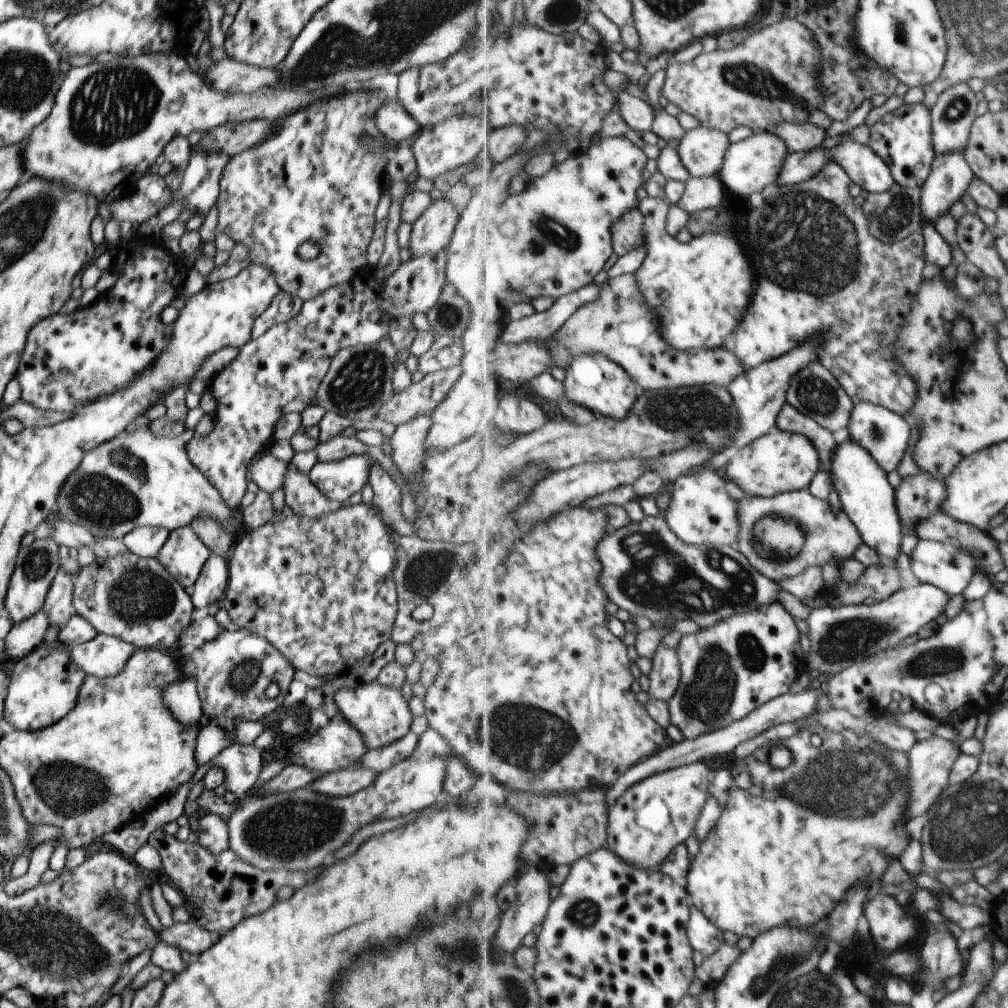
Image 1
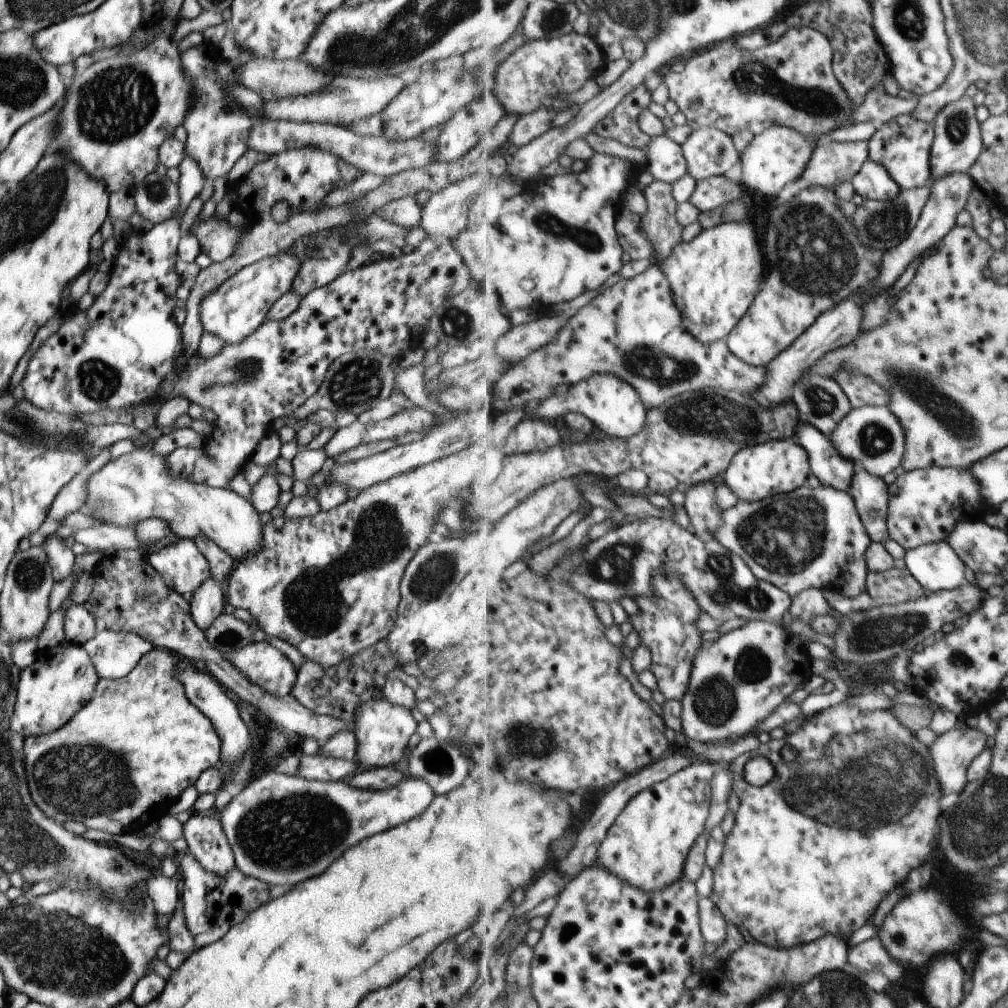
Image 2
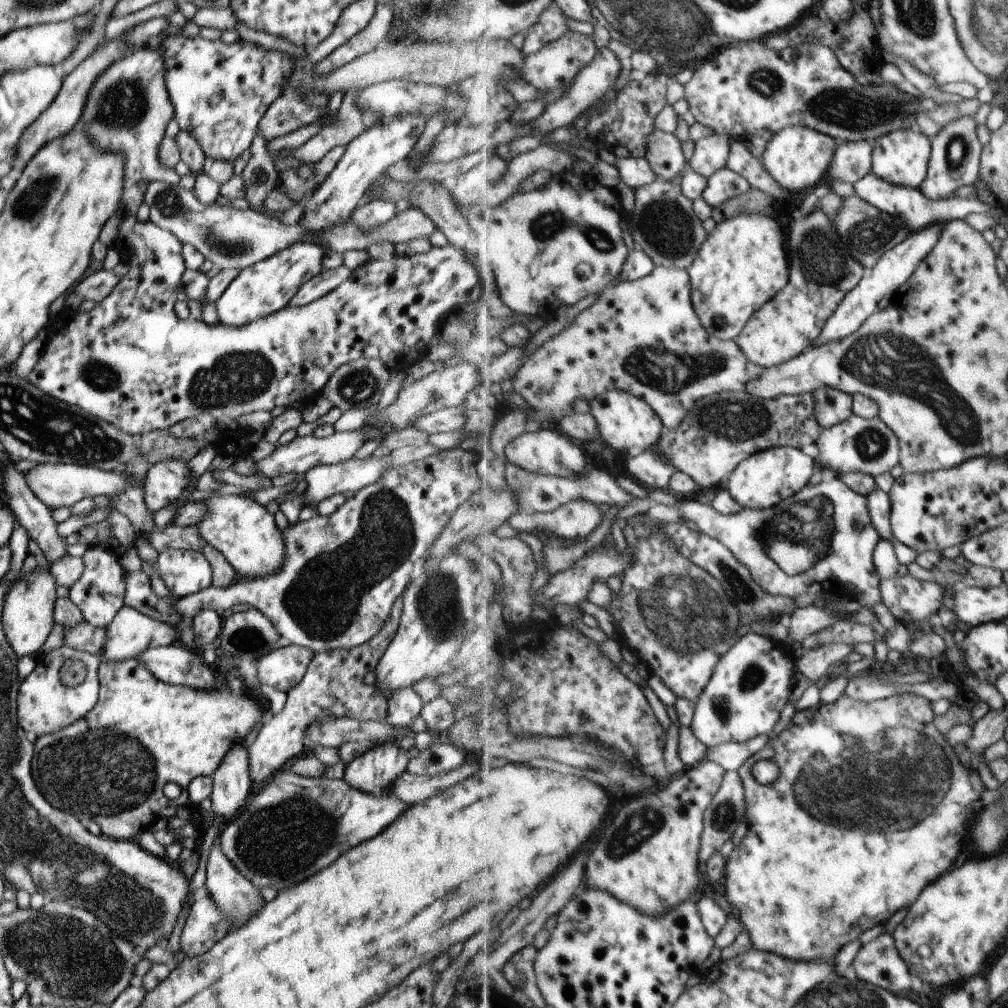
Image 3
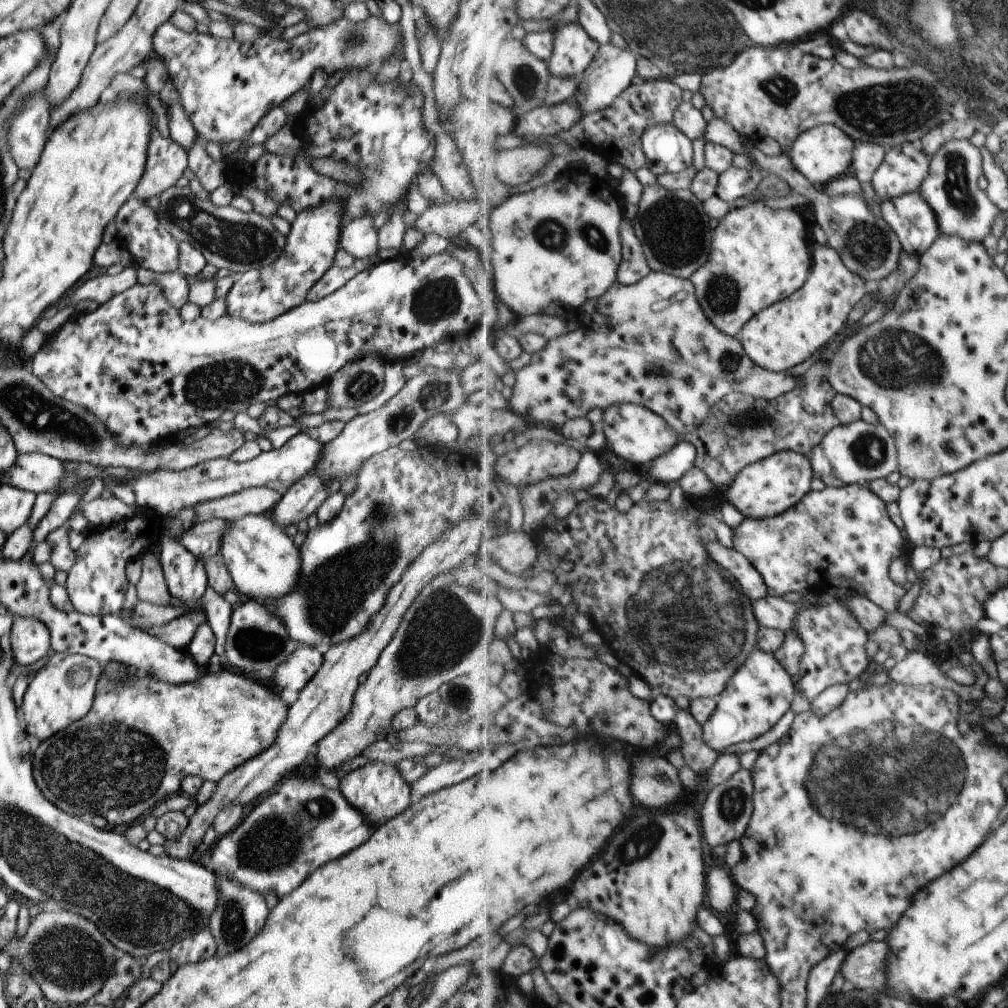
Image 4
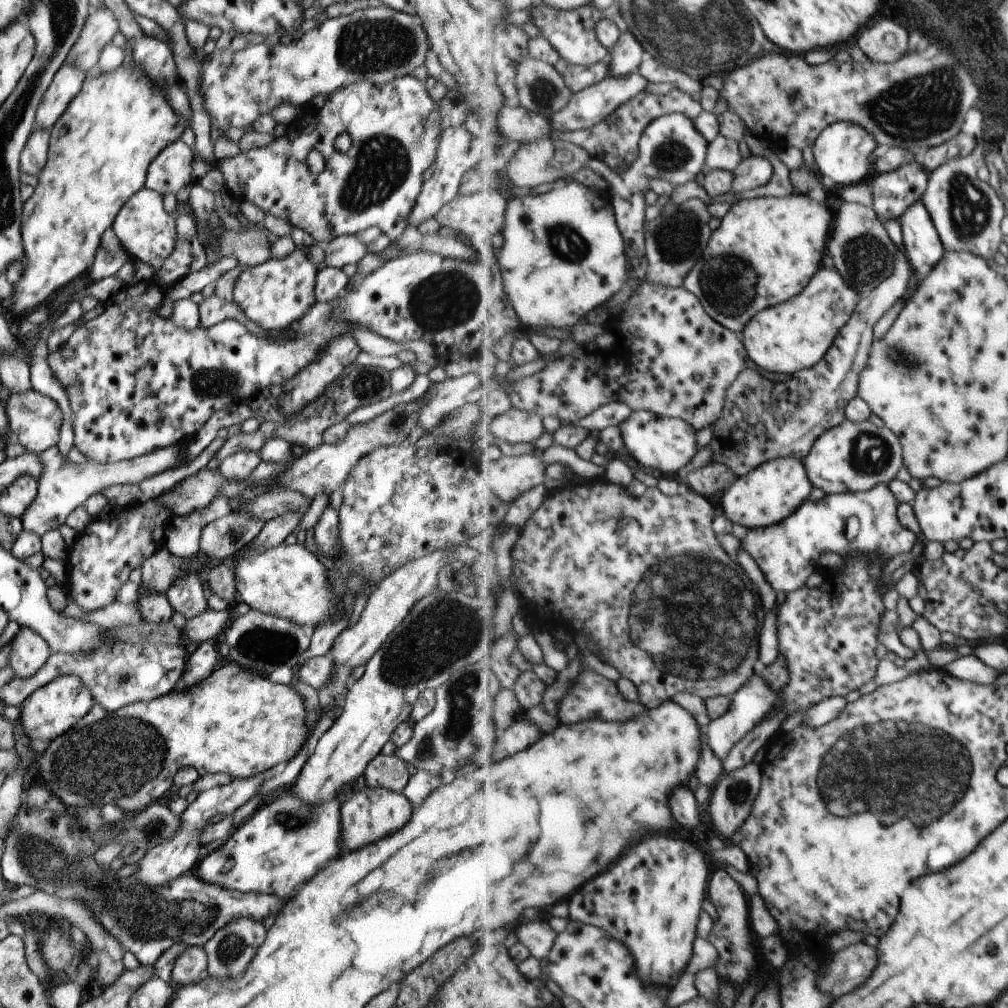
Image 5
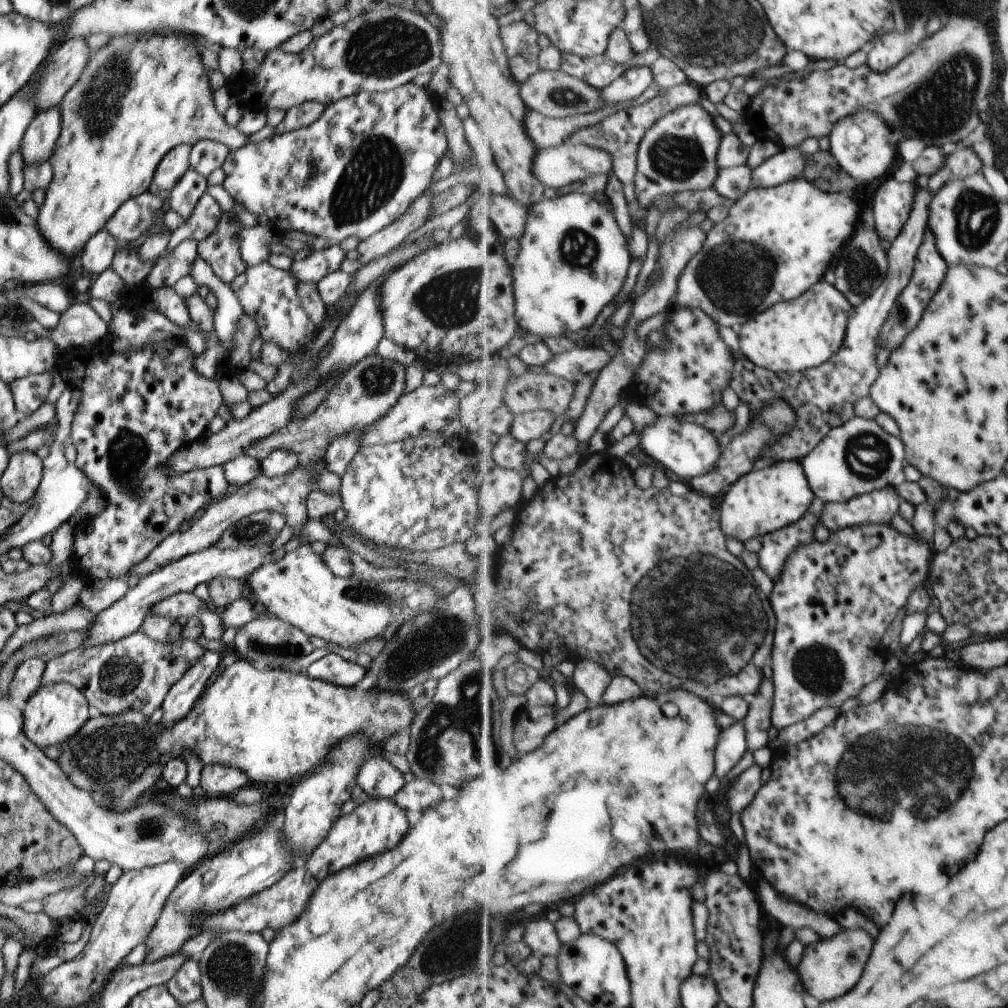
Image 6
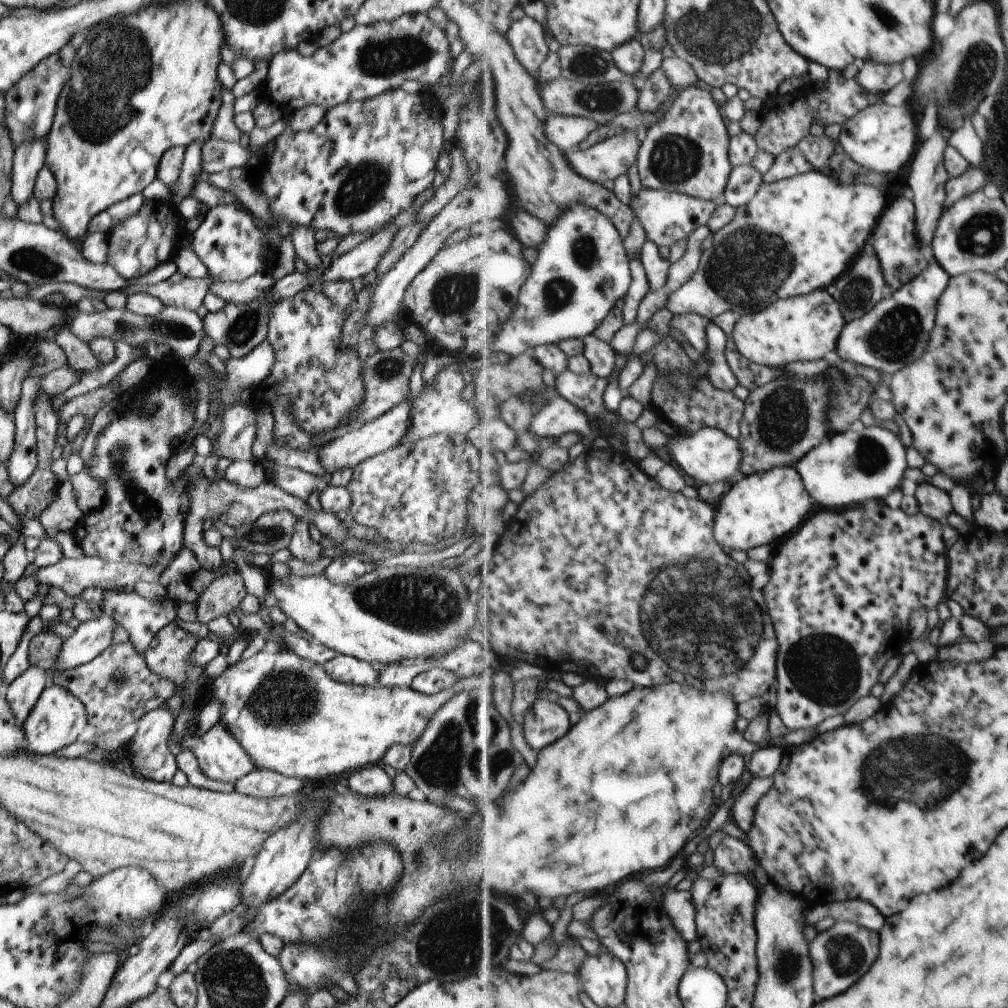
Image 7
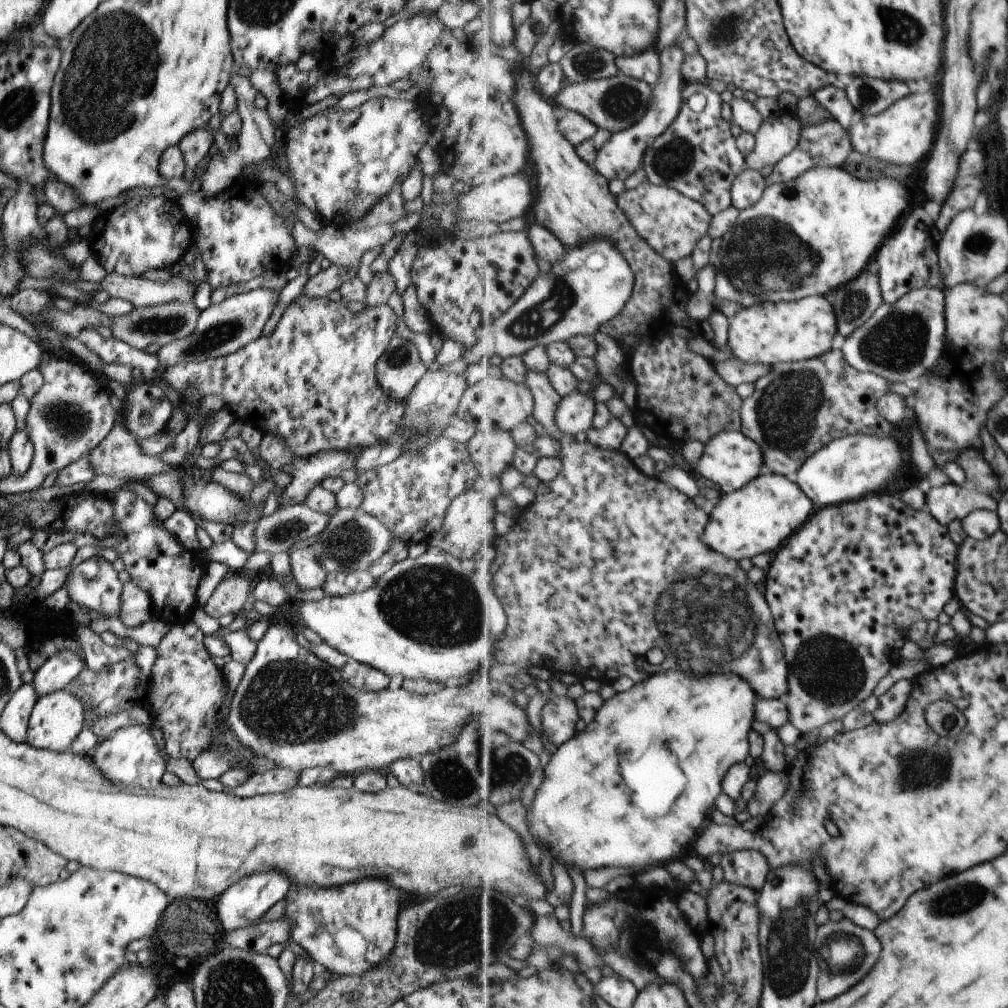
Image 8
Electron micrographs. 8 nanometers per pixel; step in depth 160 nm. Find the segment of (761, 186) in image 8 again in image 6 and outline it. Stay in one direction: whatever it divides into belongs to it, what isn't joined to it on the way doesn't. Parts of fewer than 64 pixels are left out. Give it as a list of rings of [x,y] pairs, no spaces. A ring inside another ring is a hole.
[[[745,165],[721,169],[714,188],[724,198],[737,202],[753,187],[753,169]]]

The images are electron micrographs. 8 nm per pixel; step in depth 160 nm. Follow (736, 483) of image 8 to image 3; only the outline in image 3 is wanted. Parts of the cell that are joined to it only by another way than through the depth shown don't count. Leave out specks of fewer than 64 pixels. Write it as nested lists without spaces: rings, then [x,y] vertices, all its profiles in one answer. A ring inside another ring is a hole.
[[[622,390],[607,391],[603,396],[590,402],[591,414],[597,419],[600,438],[610,448],[625,455],[648,451],[658,446],[663,432],[664,421],[643,399]]]

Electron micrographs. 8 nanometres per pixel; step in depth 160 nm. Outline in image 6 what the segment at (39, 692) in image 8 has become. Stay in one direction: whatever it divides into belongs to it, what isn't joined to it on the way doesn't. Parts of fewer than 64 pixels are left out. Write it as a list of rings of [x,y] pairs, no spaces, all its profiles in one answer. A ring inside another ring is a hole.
[[[271,543],[243,549],[219,549],[217,546],[211,546],[185,554],[153,572],[141,576],[135,586],[128,588],[126,595],[113,602],[109,608],[105,608],[93,616],[93,622],[91,622],[89,630],[86,630],[87,638],[83,640],[83,647],[117,641],[138,631],[145,614],[150,612],[151,606],[177,592],[191,593],[197,585],[201,583],[207,585],[216,577],[245,580],[255,568],[265,562],[269,550],[271,550]]]

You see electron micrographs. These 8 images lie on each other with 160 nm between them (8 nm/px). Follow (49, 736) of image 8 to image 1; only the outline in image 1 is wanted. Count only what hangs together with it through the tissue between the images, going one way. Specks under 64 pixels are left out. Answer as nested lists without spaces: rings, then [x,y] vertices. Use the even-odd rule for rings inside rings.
[[[40,643],[29,654],[11,665],[2,718],[18,731],[38,731],[55,724],[75,706],[78,690],[85,675],[83,670],[70,661],[69,655],[63,649]]]

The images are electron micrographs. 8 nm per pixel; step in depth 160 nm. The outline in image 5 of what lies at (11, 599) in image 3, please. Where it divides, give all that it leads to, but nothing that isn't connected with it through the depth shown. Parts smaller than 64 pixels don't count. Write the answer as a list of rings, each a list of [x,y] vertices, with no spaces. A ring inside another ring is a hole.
[[[20,627],[9,644],[7,665],[13,669],[15,677],[29,678],[43,667],[49,656],[45,640],[32,629]]]

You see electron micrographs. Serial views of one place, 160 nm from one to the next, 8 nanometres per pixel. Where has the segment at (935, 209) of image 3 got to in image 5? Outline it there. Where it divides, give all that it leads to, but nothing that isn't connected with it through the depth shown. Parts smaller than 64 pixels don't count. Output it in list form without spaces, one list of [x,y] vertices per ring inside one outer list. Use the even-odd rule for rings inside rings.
[[[922,200],[911,204],[898,222],[901,224],[903,245],[910,265],[917,272],[917,283],[913,289],[915,292],[919,282],[923,282],[925,276],[929,276],[945,256],[945,248]]]

